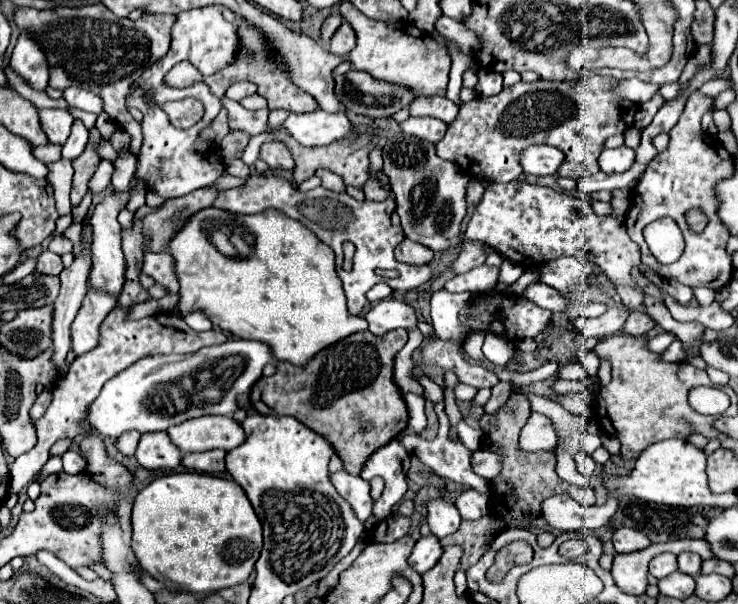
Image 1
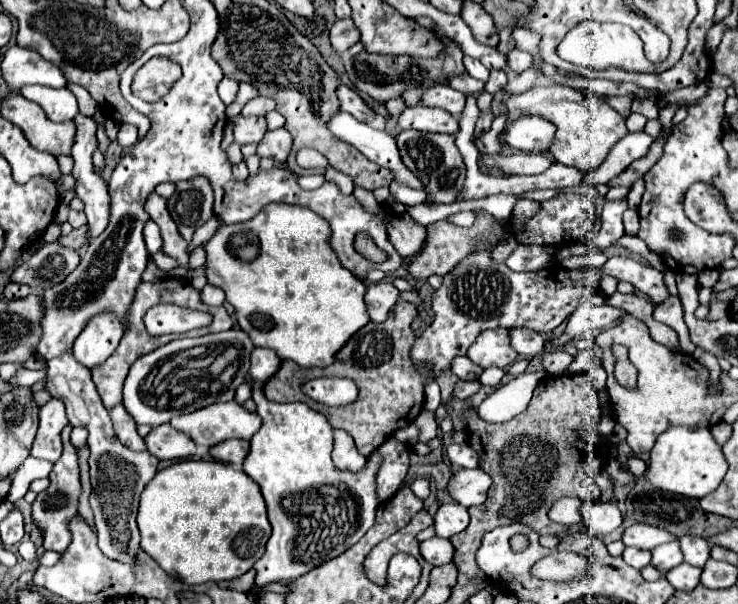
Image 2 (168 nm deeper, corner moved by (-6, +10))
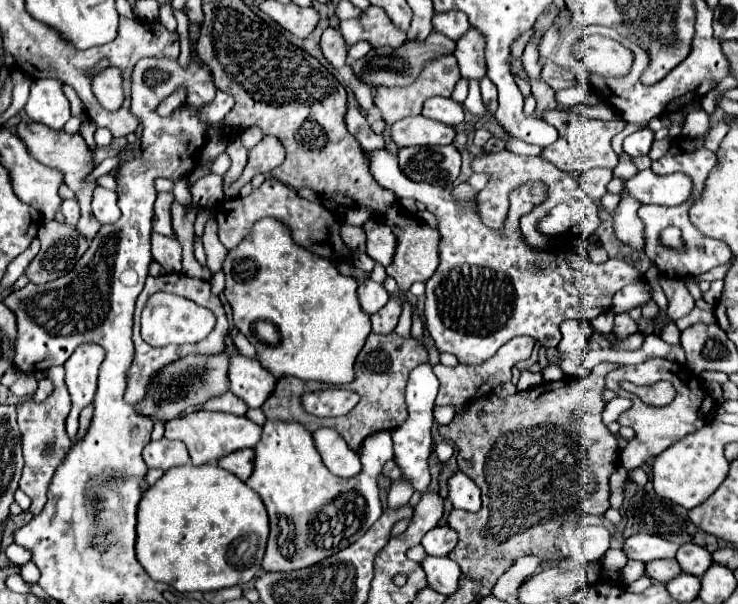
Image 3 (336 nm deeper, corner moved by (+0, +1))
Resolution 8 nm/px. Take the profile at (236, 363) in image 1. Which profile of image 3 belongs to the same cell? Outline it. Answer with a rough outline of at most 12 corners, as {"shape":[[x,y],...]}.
{"shape":[[229,353],[185,355],[135,405],[167,423],[229,391]]}

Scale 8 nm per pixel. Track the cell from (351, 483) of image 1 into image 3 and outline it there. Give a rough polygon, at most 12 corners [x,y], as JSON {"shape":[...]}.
{"shape":[[335,429],[313,433],[323,463],[337,477],[361,471]]}

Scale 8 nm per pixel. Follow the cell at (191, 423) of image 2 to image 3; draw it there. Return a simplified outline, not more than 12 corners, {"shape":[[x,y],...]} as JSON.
{"shape":[[195,411],[165,423],[193,465],[253,447],[261,427],[247,417]]}

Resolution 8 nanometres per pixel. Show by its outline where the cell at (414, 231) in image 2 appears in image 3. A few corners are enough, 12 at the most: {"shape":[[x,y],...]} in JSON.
{"shape":[[369,219],[367,255],[387,267],[397,247],[385,223]]}

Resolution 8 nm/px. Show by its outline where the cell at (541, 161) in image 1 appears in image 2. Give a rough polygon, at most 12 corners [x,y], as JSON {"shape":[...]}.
{"shape":[[521,116],[505,142],[523,152],[549,152],[555,124]]}

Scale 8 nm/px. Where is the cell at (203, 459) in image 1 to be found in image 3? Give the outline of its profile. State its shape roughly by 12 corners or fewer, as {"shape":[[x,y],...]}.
{"shape":[[243,449],[219,459],[219,467],[241,481],[253,471],[253,451]]}

